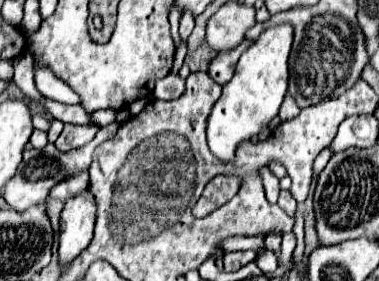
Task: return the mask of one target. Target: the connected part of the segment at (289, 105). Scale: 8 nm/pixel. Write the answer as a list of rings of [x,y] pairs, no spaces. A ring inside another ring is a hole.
[[[286,94],[286,98],[284,98],[284,102],[282,102],[282,106],[280,106],[280,112],[278,112],[278,116],[280,116],[280,120],[290,120],[290,118],[294,118],[294,116],[298,116],[298,112],[300,112],[300,108],[298,108],[298,104],[294,102],[294,98],[292,98],[290,94]]]

